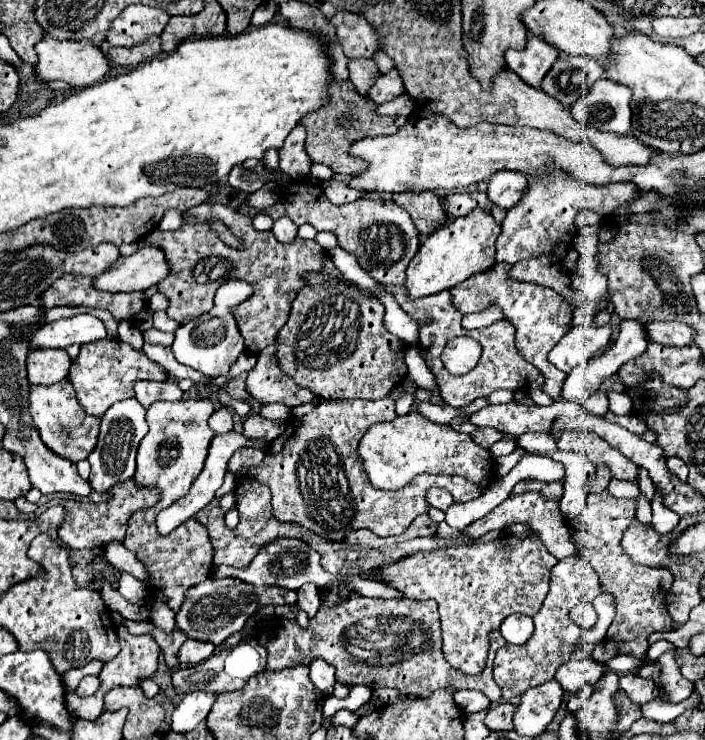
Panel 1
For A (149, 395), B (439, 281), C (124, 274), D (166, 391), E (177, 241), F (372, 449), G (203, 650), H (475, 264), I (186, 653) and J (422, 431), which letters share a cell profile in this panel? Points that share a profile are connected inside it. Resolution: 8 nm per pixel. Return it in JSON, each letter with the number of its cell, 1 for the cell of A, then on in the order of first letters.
{"A":1,"B":2,"C":3,"D":1,"E":4,"F":5,"G":6,"H":2,"I":6,"J":5}

